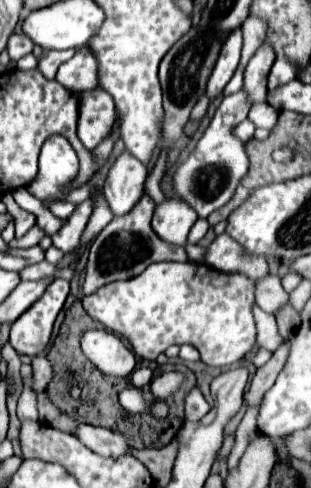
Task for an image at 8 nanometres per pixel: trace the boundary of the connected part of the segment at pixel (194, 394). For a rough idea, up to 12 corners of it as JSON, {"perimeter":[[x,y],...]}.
{"perimeter":[[198,388],[186,396],[186,420],[200,420],[210,404]]}

